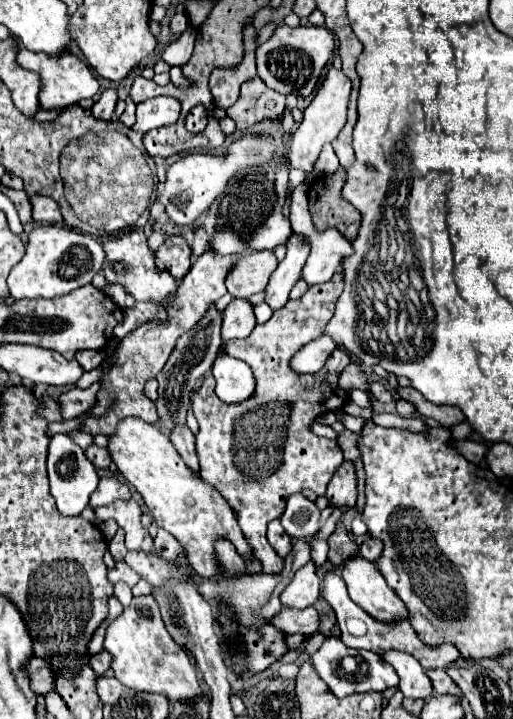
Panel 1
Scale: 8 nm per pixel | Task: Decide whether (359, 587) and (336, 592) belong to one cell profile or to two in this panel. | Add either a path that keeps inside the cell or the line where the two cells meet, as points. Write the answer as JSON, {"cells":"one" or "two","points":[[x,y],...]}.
{"cells":"two","points":[[338,571],[346,584],[351,600],[367,612],[367,614],[383,622],[406,619]]}

